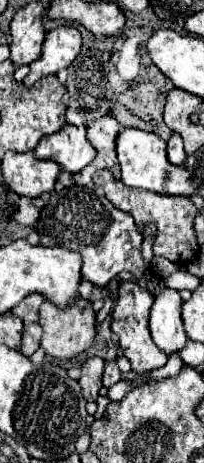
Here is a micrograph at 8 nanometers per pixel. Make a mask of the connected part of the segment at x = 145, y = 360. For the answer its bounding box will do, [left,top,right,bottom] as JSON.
[112,281,168,375]

